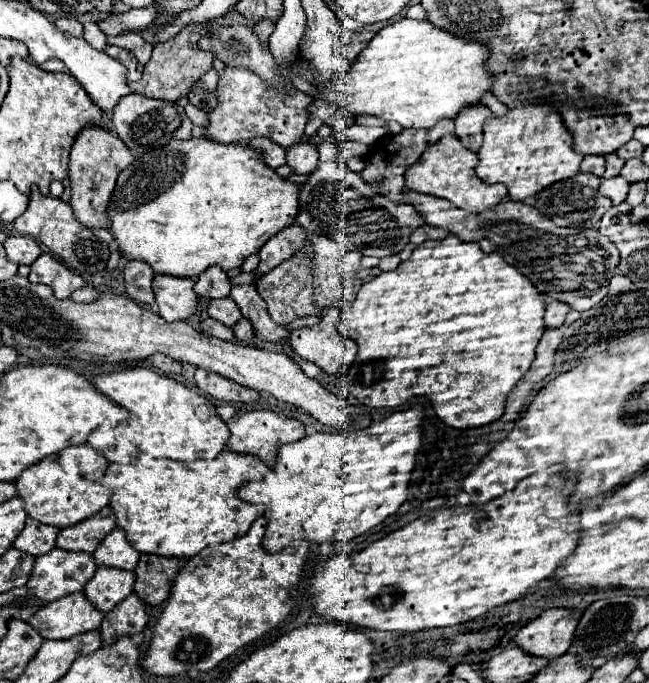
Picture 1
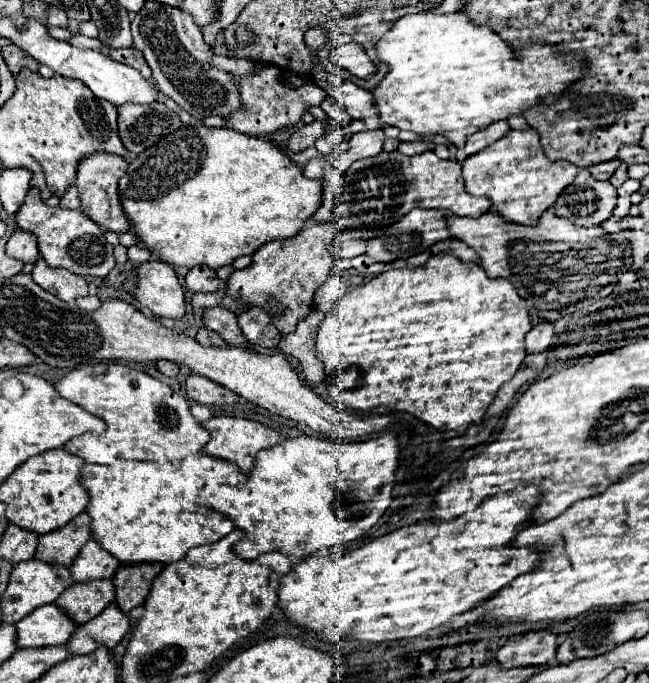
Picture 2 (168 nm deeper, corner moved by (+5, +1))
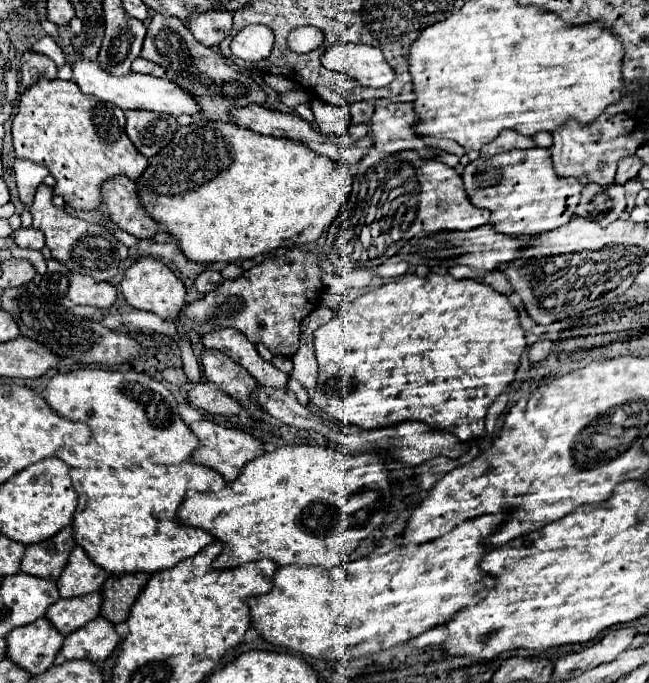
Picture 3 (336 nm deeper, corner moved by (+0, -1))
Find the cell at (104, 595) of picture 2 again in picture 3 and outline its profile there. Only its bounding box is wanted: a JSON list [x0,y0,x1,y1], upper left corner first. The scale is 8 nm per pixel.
[45,591,99,635]

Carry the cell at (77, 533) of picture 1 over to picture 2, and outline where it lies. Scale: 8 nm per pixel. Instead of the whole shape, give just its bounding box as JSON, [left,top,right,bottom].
[34,513,90,567]

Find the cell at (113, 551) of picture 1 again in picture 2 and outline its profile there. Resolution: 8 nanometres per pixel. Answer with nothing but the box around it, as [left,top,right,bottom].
[70,541,118,583]

